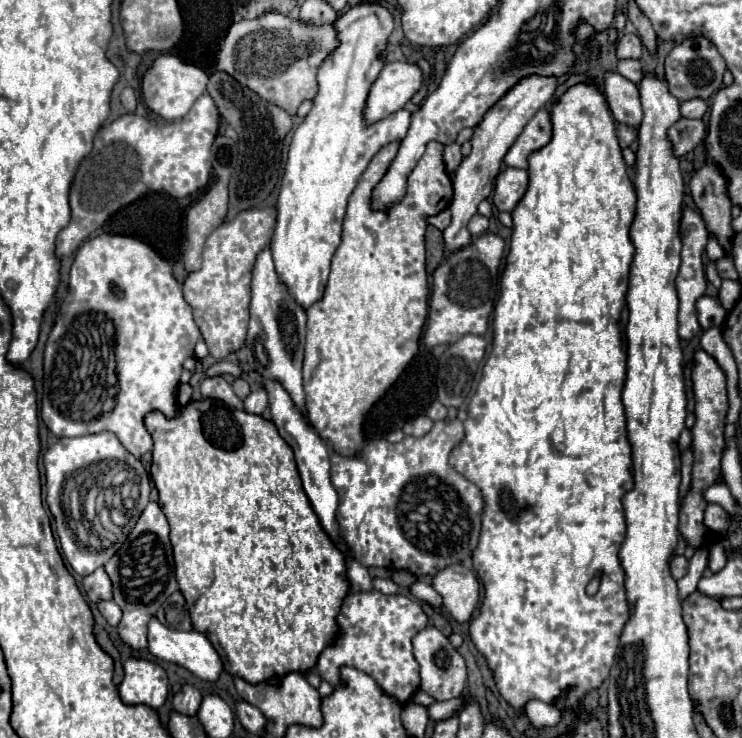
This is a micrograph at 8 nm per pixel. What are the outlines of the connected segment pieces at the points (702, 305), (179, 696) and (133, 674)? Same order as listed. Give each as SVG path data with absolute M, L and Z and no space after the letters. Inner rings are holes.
M702 296L696 302L696 312L698 312L698 322L700 326L706 330L710 326L722 326L726 320L726 310L722 308L722 304L716 298L710 296Z
M184 684L172 698L174 710L186 716L194 716L200 708L200 702L202 702L202 694L192 684Z
M142 658L124 662L124 680L118 686L124 704L146 704L160 708L168 698L168 678L162 666Z

